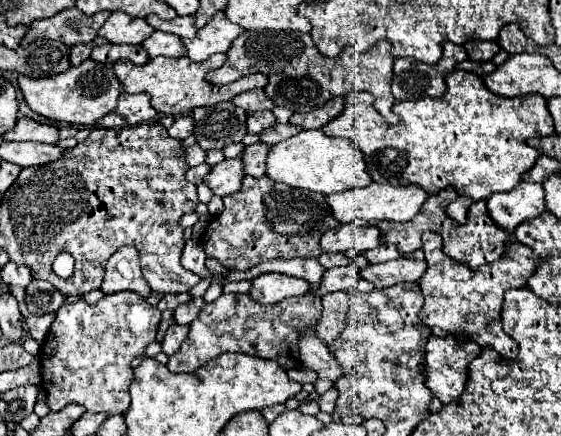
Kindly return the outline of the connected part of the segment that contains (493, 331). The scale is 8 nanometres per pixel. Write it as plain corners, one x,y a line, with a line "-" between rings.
426,231
422,235
422,241
424,241
422,249
426,253
428,269
418,281
424,295
424,305
418,313
420,321
438,337
444,337
448,333
452,335
464,333
468,339
472,339
480,347
492,347
496,353
512,361
518,355
518,347
502,331
500,309
504,301
504,291
512,287
524,287
528,277
536,271
538,267
536,253
522,243
514,243
512,255
506,253
500,261
482,265
480,269
472,271
464,263
450,259
442,251
442,237
438,233

